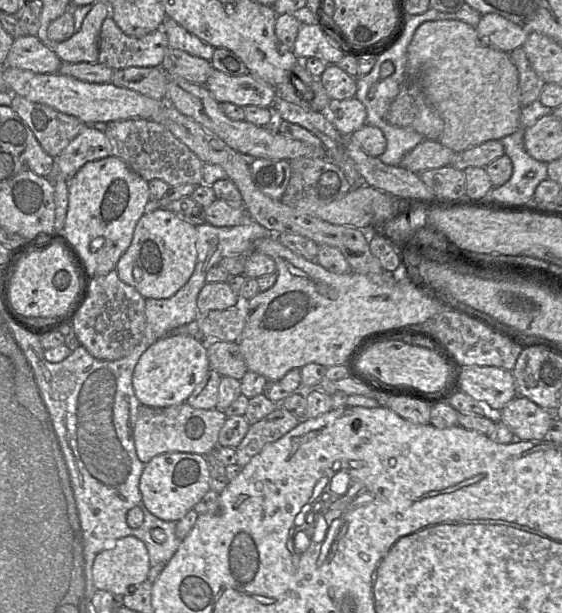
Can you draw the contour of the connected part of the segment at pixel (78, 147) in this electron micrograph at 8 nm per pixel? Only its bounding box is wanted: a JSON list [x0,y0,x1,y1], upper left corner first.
[54,126,112,178]

